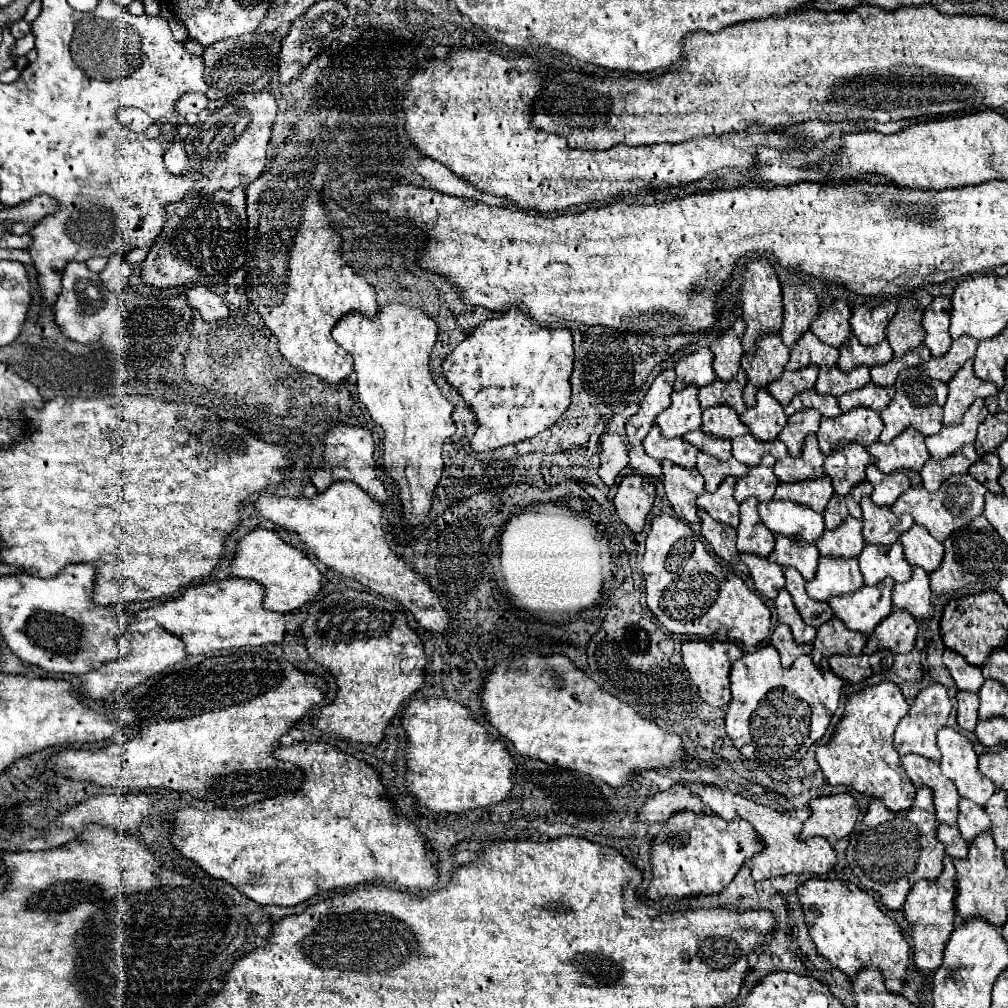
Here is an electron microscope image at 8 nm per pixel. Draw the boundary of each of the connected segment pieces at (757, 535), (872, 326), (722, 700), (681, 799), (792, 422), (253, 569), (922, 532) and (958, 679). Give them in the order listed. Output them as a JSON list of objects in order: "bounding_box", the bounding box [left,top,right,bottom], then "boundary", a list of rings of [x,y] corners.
[{"bounding_box":[736,500,774,556],"boundary":[[[744,500],[740,504],[736,546],[738,552],[752,552],[760,556],[768,556],[774,548],[774,534],[762,524],[758,516],[758,500]]]},{"bounding_box":[850,300,897,344],"boundary":[[[894,300],[864,302],[856,306],[850,316],[852,332],[862,344],[878,344],[886,338],[886,326],[892,320],[897,308]]]},{"bounding_box":[682,640,742,706],"boundary":[[[686,640],[682,644],[682,662],[690,672],[690,678],[698,686],[704,702],[710,706],[726,706],[730,702],[730,668],[732,662],[742,656],[742,648],[736,642],[720,640]]]},{"bounding_box":[638,784,704,822],"boundary":[[[674,784],[670,790],[658,792],[640,808],[638,820],[642,822],[666,822],[680,810],[692,810],[696,814],[704,814],[704,804],[698,796],[694,796],[686,786]]]},{"bounding_box":[780,408,820,456],"boundary":[[[804,408],[802,412],[796,412],[788,418],[788,424],[780,432],[780,440],[788,446],[788,452],[792,456],[798,456],[804,446],[804,438],[808,434],[816,434],[820,426],[820,412],[814,412],[814,408]]]},{"bounding_box":[230,528,324,612],"boundary":[[[256,528],[238,544],[236,558],[230,564],[230,570],[238,578],[252,578],[266,588],[264,608],[274,612],[292,612],[312,602],[322,590],[324,574],[312,564],[312,560],[298,548],[286,544],[274,530]]]},{"bounding_box":[900,524,944,572],"boundary":[[[914,524],[910,530],[906,530],[900,536],[900,542],[904,546],[906,560],[912,566],[920,566],[926,572],[932,572],[940,566],[942,556],[944,556],[944,546],[942,546],[942,542],[936,542],[926,532],[926,528]]]},{"bounding_box":[944,648,984,692],"boundary":[[[948,648],[944,650],[944,666],[948,668],[950,676],[954,678],[956,688],[970,690],[970,692],[978,692],[980,690],[980,686],[984,682],[984,676],[982,676],[978,666],[968,664],[962,656],[958,656],[956,652],[952,652]]]}]

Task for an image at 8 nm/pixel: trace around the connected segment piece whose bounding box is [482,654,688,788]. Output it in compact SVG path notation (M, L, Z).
M526 654L514 662L502 662L494 666L484 680L482 702L488 722L502 736L512 740L522 756L538 758L558 768L578 770L614 788L624 786L636 776L636 772L680 768L682 760L688 758L684 742L678 734L664 732L654 720L644 720L642 716L638 716L628 704L602 690L592 678L588 678L564 656Z

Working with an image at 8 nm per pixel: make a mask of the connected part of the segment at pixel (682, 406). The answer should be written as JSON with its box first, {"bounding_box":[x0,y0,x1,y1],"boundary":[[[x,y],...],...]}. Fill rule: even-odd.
{"bounding_box":[656,386,702,438],"boundary":[[[686,386],[678,392],[672,392],[672,404],[658,414],[656,424],[662,430],[662,436],[676,438],[684,436],[690,430],[698,430],[702,420],[702,408],[696,398],[698,386]]]}

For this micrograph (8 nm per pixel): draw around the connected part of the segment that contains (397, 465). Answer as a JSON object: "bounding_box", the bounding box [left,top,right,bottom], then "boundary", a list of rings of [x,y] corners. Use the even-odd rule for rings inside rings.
{"bounding_box":[332,304,456,526],"boundary":[[[386,304],[374,318],[366,318],[360,312],[342,316],[332,336],[354,358],[360,400],[372,420],[384,428],[386,482],[398,482],[406,522],[416,526],[430,512],[444,466],[442,446],[456,432],[456,424],[452,422],[454,404],[444,398],[428,370],[430,346],[436,342],[438,328],[434,328],[434,320],[420,308]]]}

